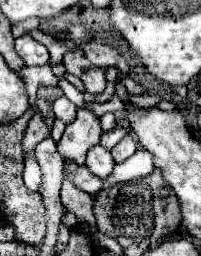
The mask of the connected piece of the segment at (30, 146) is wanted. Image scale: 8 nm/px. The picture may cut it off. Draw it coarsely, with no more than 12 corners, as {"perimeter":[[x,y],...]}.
{"perimeter":[[37,114],[29,120],[23,134],[23,152],[35,146],[51,134],[43,118]]}

